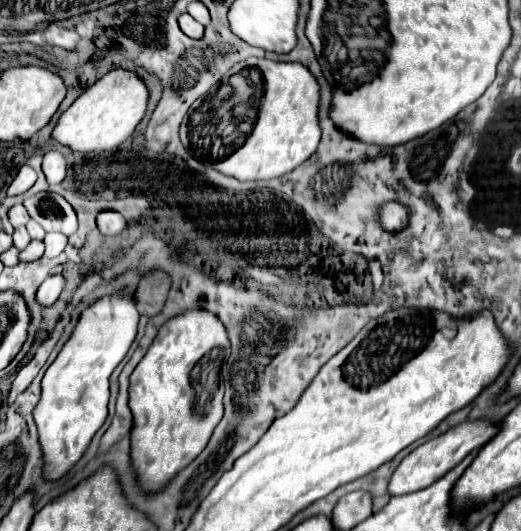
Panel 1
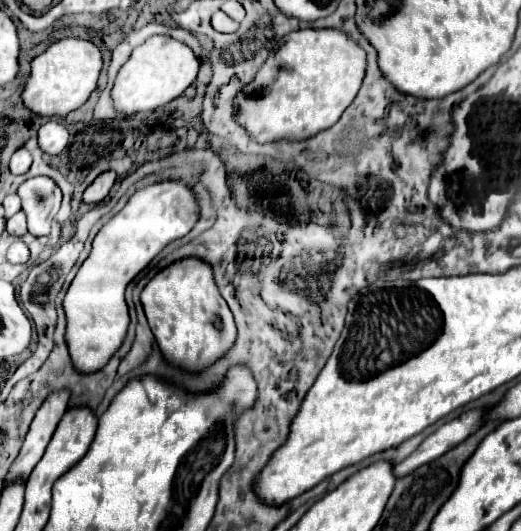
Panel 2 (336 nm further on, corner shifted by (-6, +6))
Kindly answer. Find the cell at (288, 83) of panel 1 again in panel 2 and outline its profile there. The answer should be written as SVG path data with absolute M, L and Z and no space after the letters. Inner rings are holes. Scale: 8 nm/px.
M295 30L281 42L255 74L255 86L267 86L267 94L259 102L251 98L235 114L235 122L257 144L309 140L331 128L357 96L365 74L365 52L341 30Z

